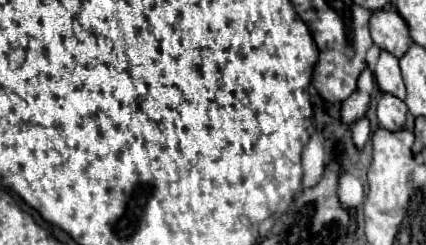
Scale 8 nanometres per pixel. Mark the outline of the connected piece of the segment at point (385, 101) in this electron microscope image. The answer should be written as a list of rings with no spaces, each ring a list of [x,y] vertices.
[[[382,92],[378,100],[378,120],[388,130],[398,130],[406,124],[406,102],[390,96],[390,92]]]

